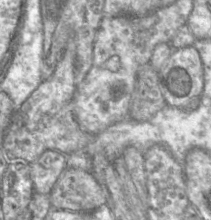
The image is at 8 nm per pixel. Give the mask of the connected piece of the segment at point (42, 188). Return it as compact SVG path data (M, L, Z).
M46 150L36 161L30 163L30 176L34 192L50 194L59 176L66 168L66 156L57 150Z

